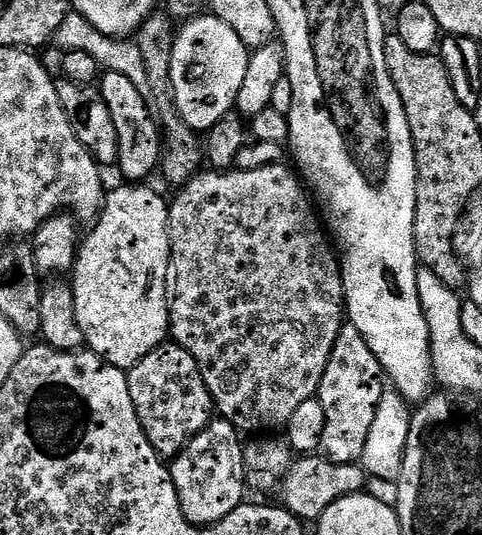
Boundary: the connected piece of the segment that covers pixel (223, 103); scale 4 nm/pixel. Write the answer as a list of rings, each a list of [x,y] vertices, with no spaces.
[[[196,16],[178,30],[171,56],[169,92],[179,118],[196,131],[212,129],[226,113],[235,109],[235,100],[245,80],[249,50],[245,43],[221,19]]]

